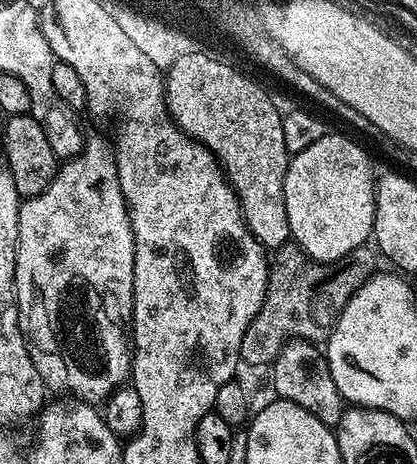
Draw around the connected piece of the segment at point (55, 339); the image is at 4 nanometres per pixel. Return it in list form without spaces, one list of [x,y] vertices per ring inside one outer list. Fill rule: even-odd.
[[[89,135],[84,142],[84,151],[72,160],[63,161],[56,169],[54,182],[42,190],[42,194],[29,196],[21,203],[18,218],[18,242],[16,243],[16,305],[18,322],[28,347],[34,370],[44,380],[45,389],[69,392],[69,397],[87,405],[96,406],[104,402],[116,389],[125,387],[132,371],[132,349],[130,347],[130,321],[132,318],[132,291],[134,290],[134,234],[128,217],[128,207],[118,182],[118,166],[113,145],[100,136]]]

